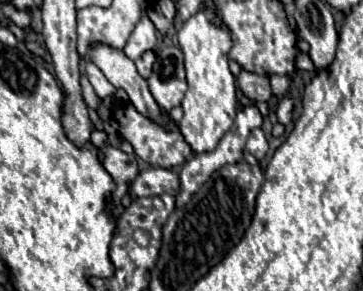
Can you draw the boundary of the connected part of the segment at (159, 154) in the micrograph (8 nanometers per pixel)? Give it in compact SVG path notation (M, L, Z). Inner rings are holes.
M127 103L125 107L113 111L113 119L119 123L119 135L129 141L133 145L133 151L149 165L157 165L157 167L163 167L163 169L175 169L179 165L183 165L189 155L193 155L191 147L185 143L183 135L179 133L179 129L163 129L161 125L157 125L153 119L149 119L147 115L141 115L133 103Z

